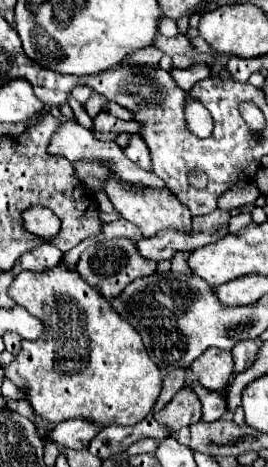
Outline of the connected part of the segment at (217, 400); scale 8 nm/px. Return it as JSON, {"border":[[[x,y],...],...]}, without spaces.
{"border":[[[185,381],[185,385],[191,385],[195,395],[199,397],[203,405],[203,421],[217,421],[227,411],[223,393],[211,393],[209,389],[203,389],[197,381]]]}

